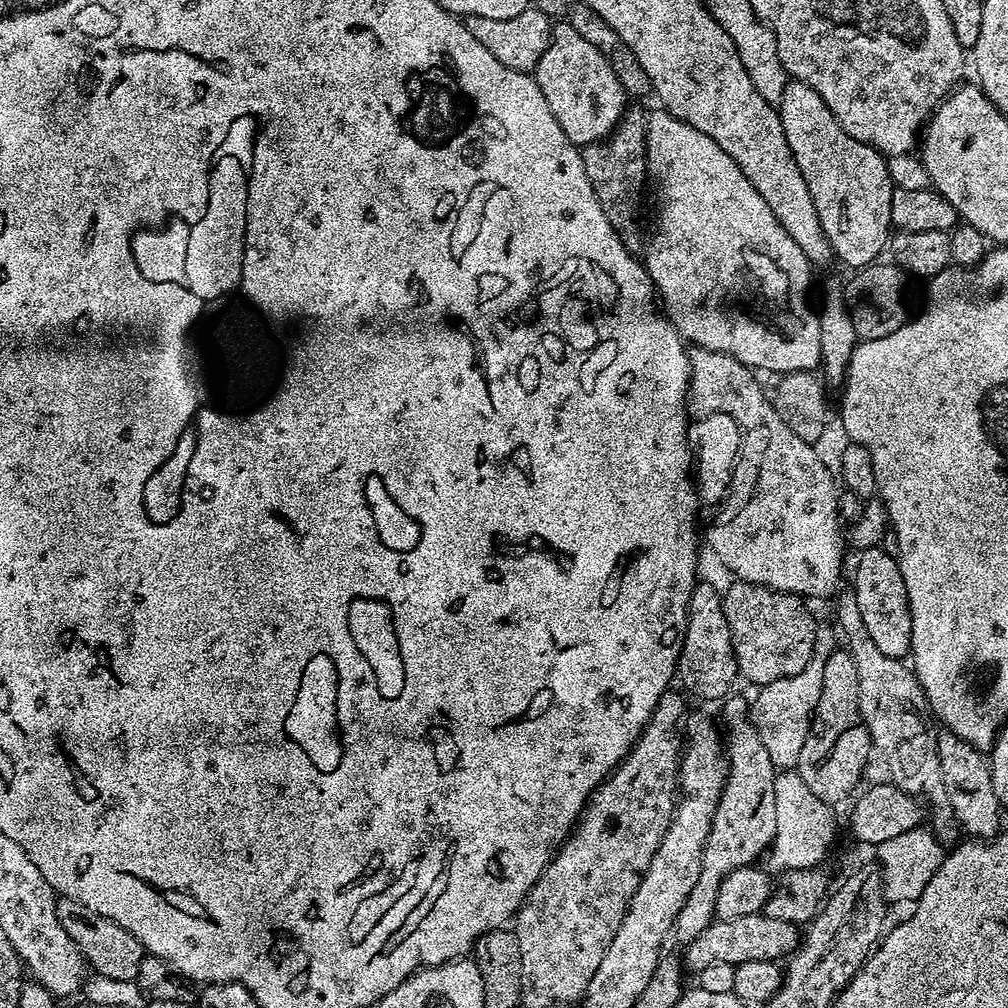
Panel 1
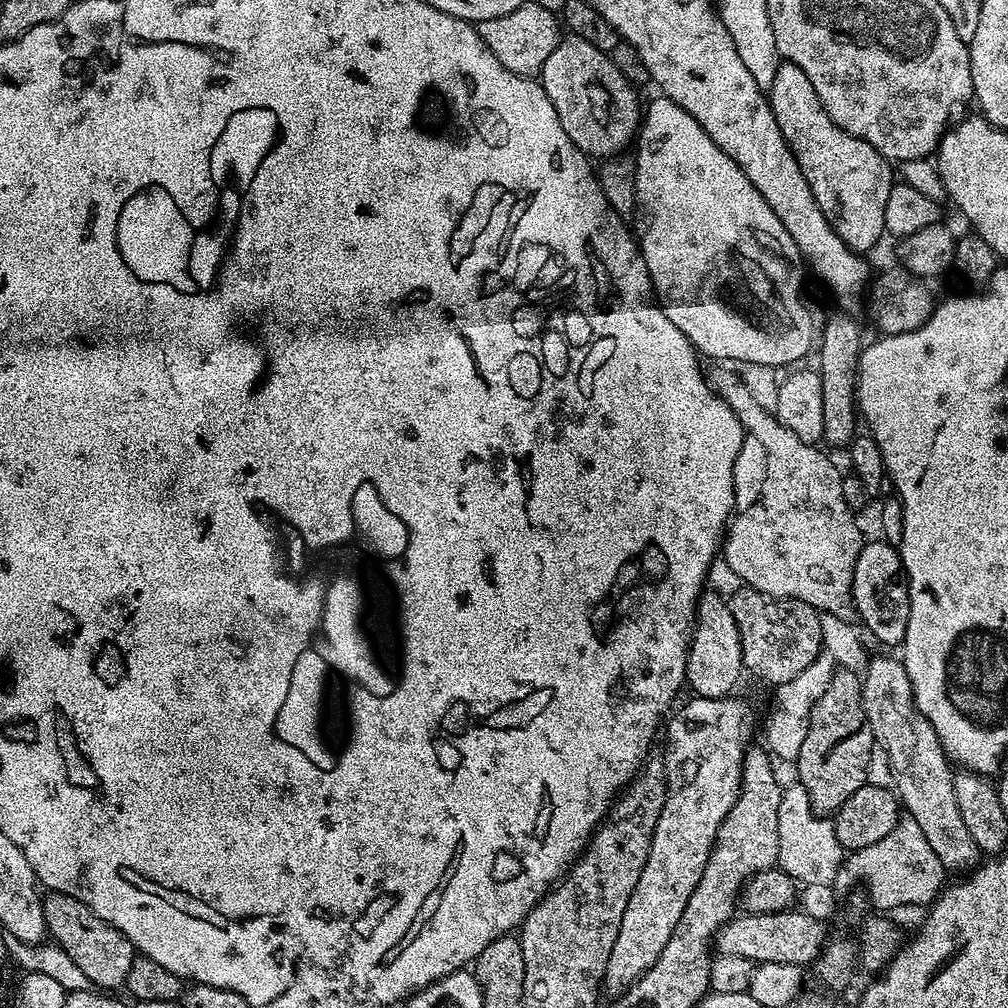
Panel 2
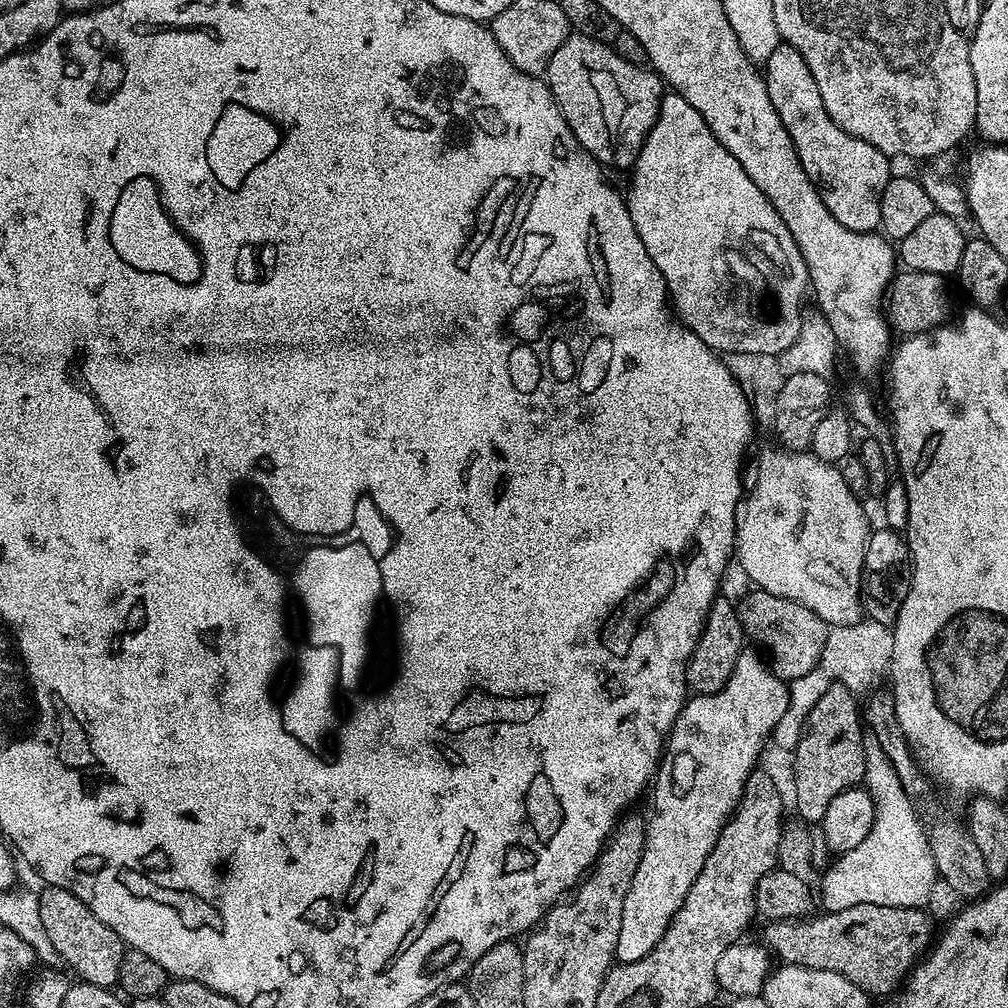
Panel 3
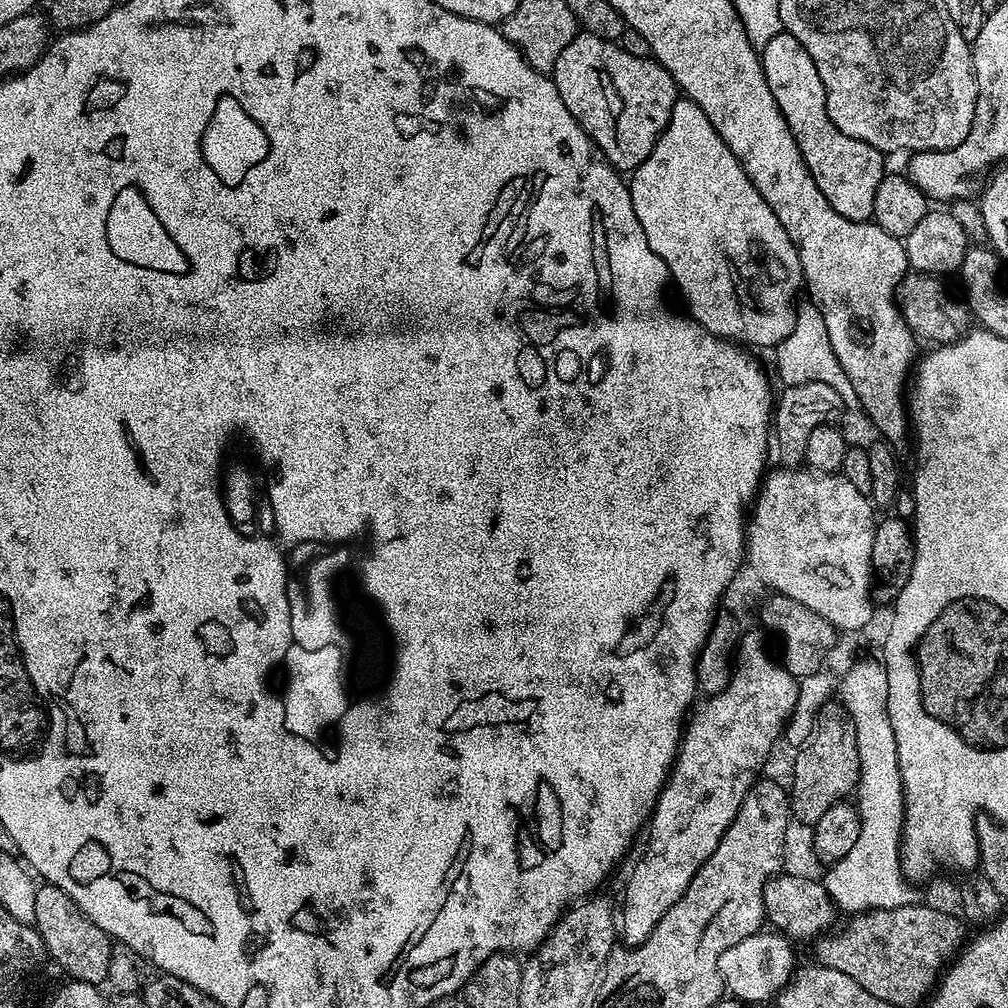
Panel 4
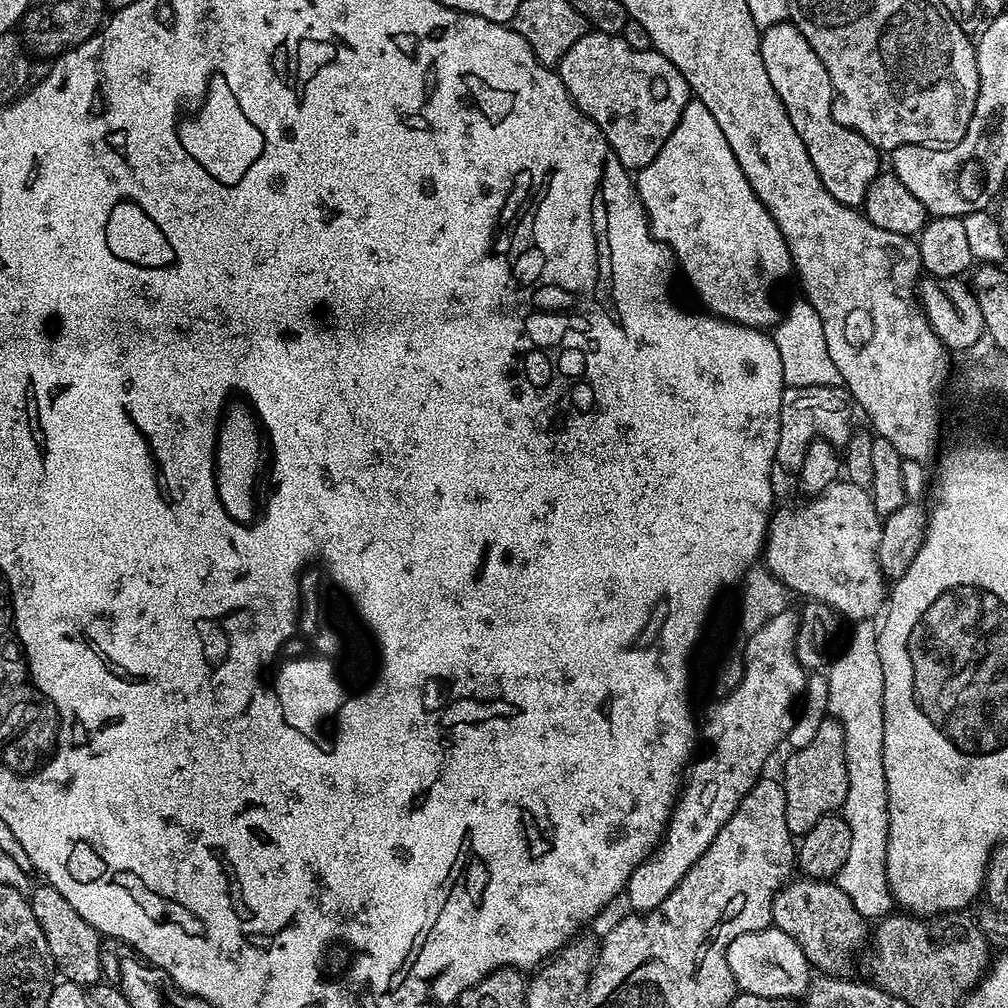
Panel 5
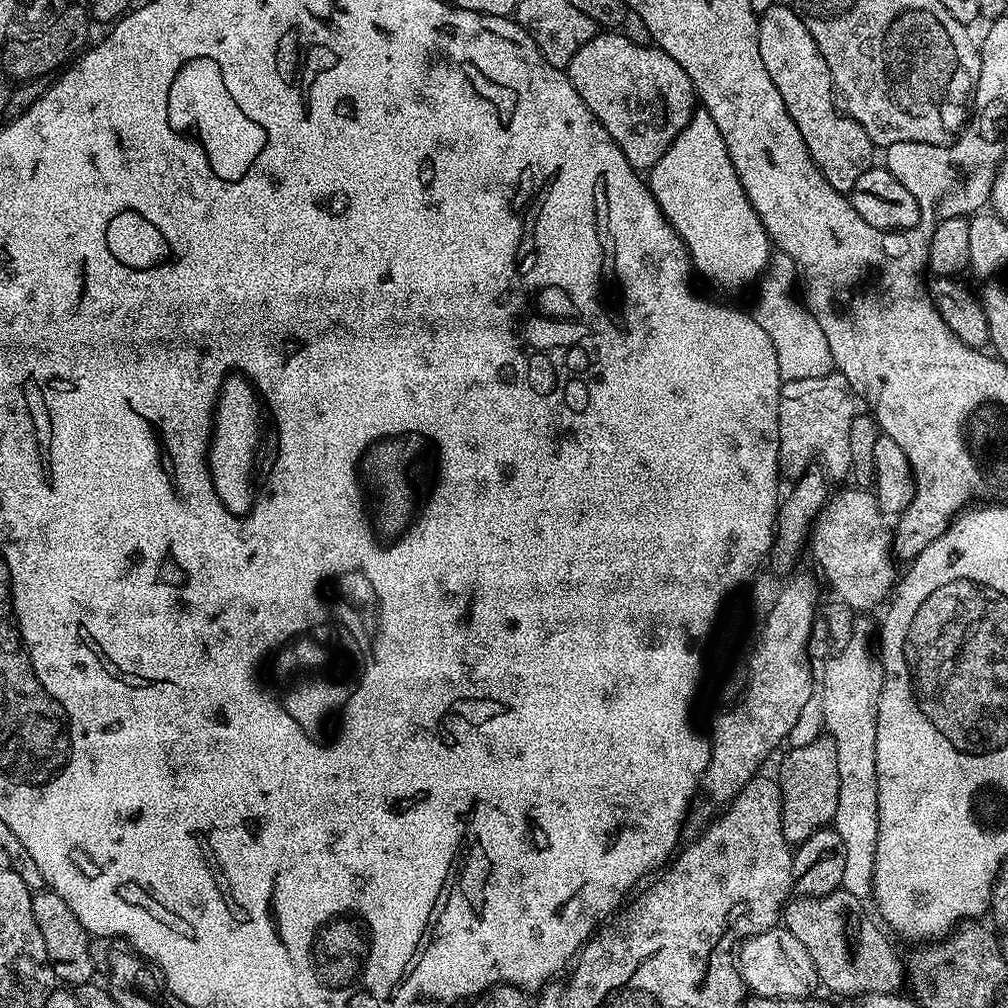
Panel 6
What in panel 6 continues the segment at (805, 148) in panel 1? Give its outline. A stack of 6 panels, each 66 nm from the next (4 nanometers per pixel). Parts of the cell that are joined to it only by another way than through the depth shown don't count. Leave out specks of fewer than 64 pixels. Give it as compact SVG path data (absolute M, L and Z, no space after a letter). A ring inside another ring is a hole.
M782 2L778 6L759 13L758 19L760 21L758 50L762 50L762 63L766 65L770 78L774 78L774 86L778 86L778 94L782 94L782 102L786 110L790 118L794 118L798 126L798 134L802 134L802 142L806 142L806 150L810 150L810 158L818 166L818 170L822 170L826 182L830 182L834 190L845 194L851 193L854 182L858 182L858 178L862 178L862 174L866 174L866 170L873 167L874 145L871 138L866 134L866 130L862 130L862 126L858 126L858 122L854 122L854 118L838 111L838 100L834 95L830 70L810 30L806 30L806 22L802 22L795 7L788 5L787 8L787 3Z

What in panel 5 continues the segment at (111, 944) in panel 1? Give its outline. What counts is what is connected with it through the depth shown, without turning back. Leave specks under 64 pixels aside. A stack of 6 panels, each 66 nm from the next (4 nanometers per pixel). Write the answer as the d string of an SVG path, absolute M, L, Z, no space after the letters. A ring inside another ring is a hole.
M47 882L41 883L41 888L33 887L30 892L30 903L34 910L34 918L38 926L42 926L42 934L46 934L46 946L50 946L52 963L55 971L60 972L65 981L70 984L91 986L101 983L100 975L100 942L101 935L96 931L58 890L54 890Z

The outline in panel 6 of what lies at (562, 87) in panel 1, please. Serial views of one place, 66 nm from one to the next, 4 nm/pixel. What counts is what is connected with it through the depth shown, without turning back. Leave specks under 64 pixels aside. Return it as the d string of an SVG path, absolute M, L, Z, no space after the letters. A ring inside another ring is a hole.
M616 30L601 31L593 40L586 42L578 54L568 63L567 74L574 90L590 106L594 118L602 122L602 126L614 138L616 145L626 154L630 166L637 170L653 168L666 154L670 142L678 138L678 134L690 122L694 109L698 104L698 97L692 88L690 78L670 54L666 54L655 46L635 45Z

